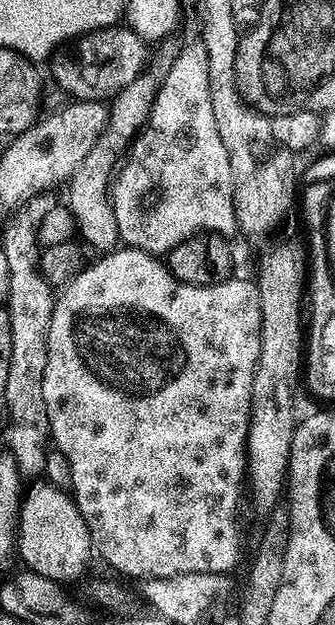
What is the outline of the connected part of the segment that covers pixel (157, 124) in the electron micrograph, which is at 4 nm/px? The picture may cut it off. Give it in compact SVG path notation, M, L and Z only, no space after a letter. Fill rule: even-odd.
M194 40L185 47L179 49L174 58L174 63L168 68L164 80L160 84L158 94L154 97L154 103L150 109L150 119L145 126L138 131L138 137L133 139L130 155L126 163L120 166L116 177L112 182L112 201L114 215L118 225L118 237L127 247L143 250L155 256L165 256L170 250L183 242L185 238L191 238L201 232L213 232L223 236L230 236L238 230L238 217L234 211L234 185L232 184L232 164L228 164L228 148L224 148L224 140L220 140L220 131L216 128L216 120L212 113L212 92L208 92L208 52L200 40Z

